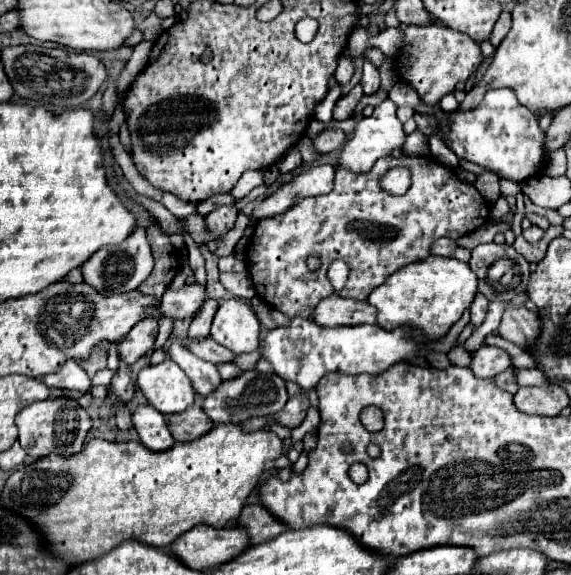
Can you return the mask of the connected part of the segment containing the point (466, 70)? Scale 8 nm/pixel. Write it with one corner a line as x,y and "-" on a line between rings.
430,24
430,26
400,26
406,40
404,48
400,52
400,60
396,60
396,68
400,74
400,80
414,86
422,98
424,104
436,106
442,96
452,92
456,84
466,82
478,66
484,62
482,50
478,42
474,42
470,36
450,30
442,24

